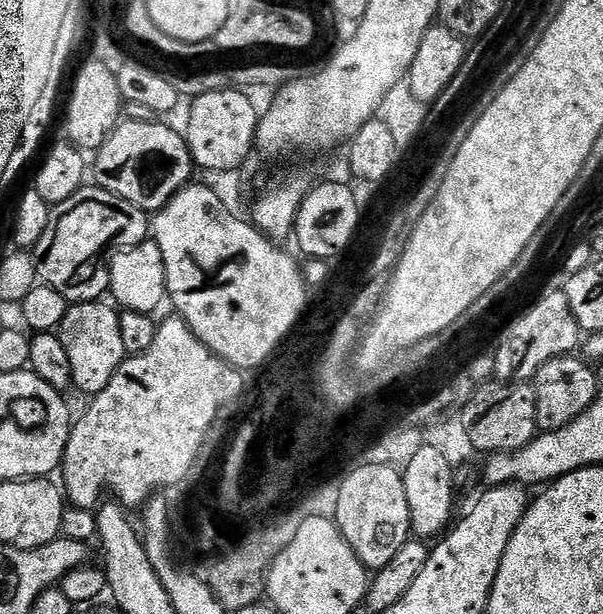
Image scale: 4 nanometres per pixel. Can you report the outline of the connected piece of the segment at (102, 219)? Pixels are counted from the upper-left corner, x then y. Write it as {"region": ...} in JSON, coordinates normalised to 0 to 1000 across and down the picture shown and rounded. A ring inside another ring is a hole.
{"region":[[[139,301],[114,326],[85,336],[81,371],[75,371],[75,384],[68,384],[55,409],[63,458],[95,469],[113,495],[163,492],[184,471],[184,436],[174,417],[242,394],[245,388],[245,344],[164,303]]]}

